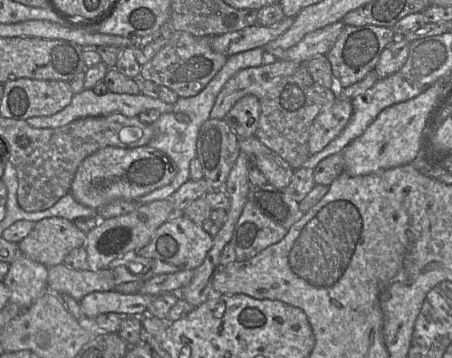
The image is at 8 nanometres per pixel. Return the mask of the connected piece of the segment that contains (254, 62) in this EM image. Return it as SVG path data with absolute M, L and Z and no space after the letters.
M254 48L229 56L222 69L200 93L188 98L179 98L173 105L172 112L161 114L159 118L151 124L154 135L147 146L155 148L166 154L175 164L177 174L169 185L154 190L153 192L134 200L136 202L136 208L155 200L170 199L181 187L181 185L190 179L189 166L191 160L196 158L196 141L199 129L205 121L211 118L211 110L218 94L228 80L230 80L240 70L259 67L267 61L269 61L269 58L263 48Z

